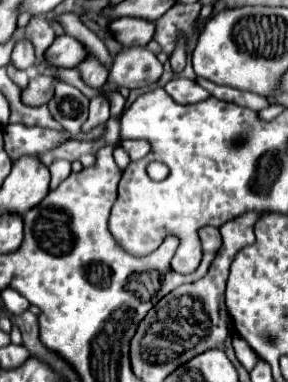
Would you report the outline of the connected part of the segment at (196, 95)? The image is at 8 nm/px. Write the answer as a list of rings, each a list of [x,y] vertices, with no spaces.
[[[183,76],[171,78],[165,84],[165,90],[179,104],[197,104],[197,102],[203,102],[203,100],[207,100],[211,96],[195,80],[189,80],[189,78],[183,78]]]

